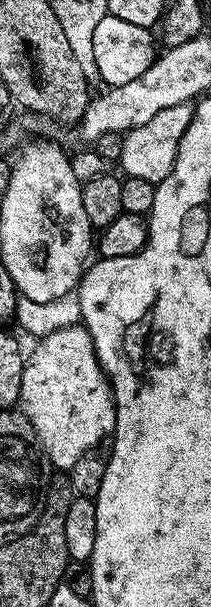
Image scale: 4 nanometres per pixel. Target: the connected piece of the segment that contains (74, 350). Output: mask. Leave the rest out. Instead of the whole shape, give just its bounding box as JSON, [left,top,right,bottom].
[20,325,117,472]

